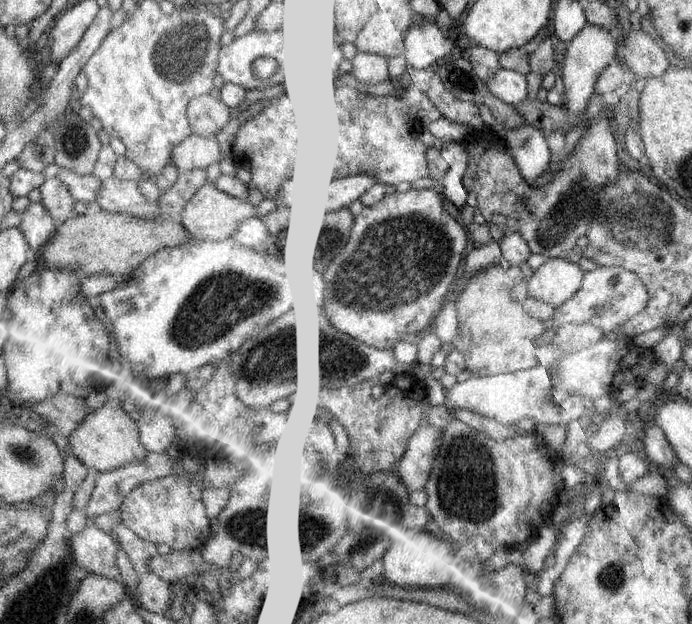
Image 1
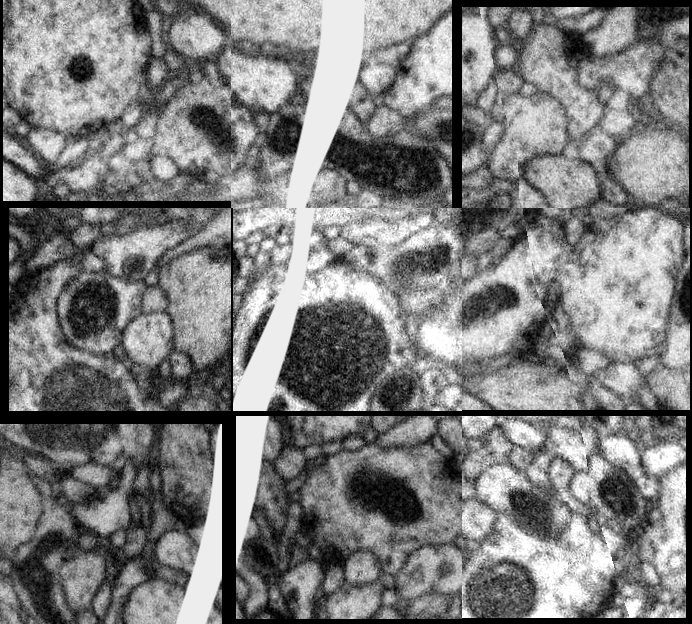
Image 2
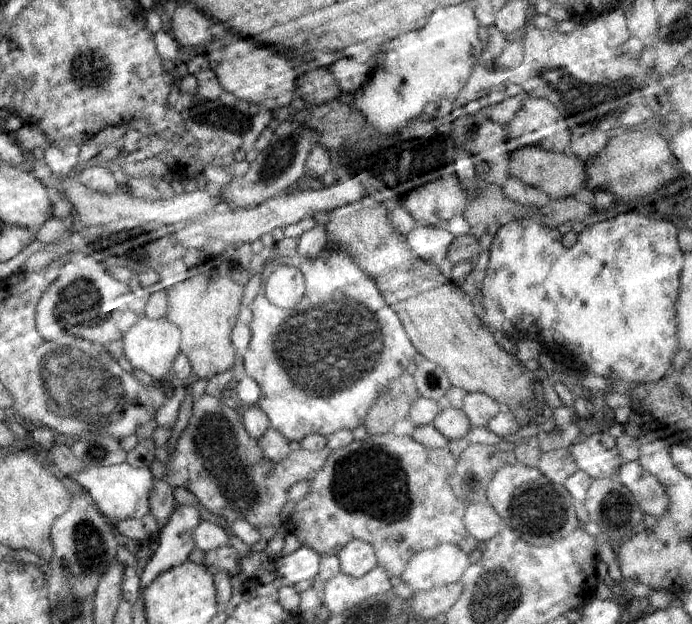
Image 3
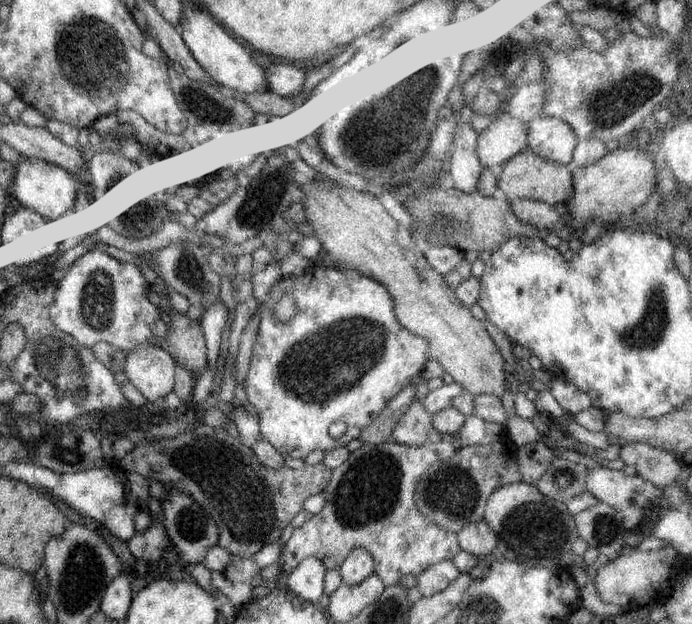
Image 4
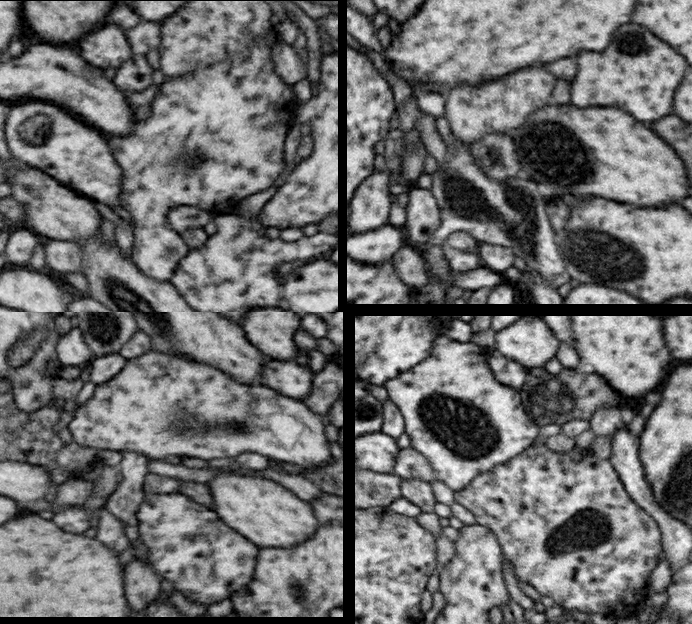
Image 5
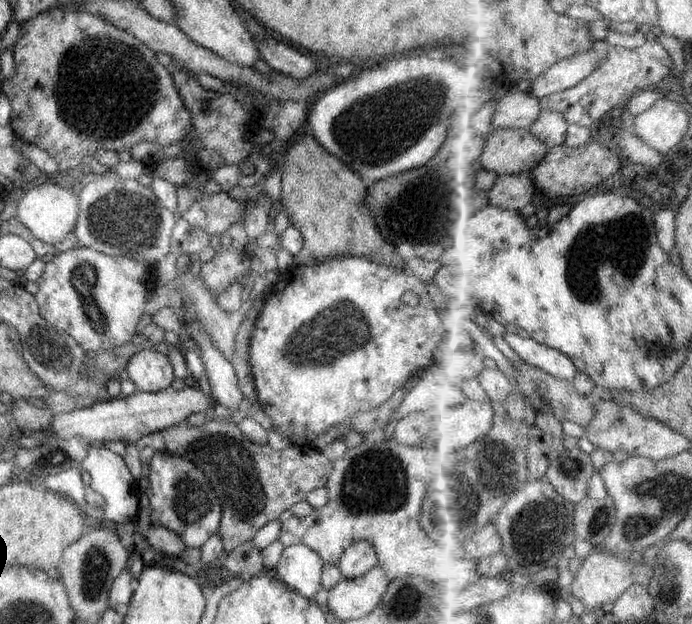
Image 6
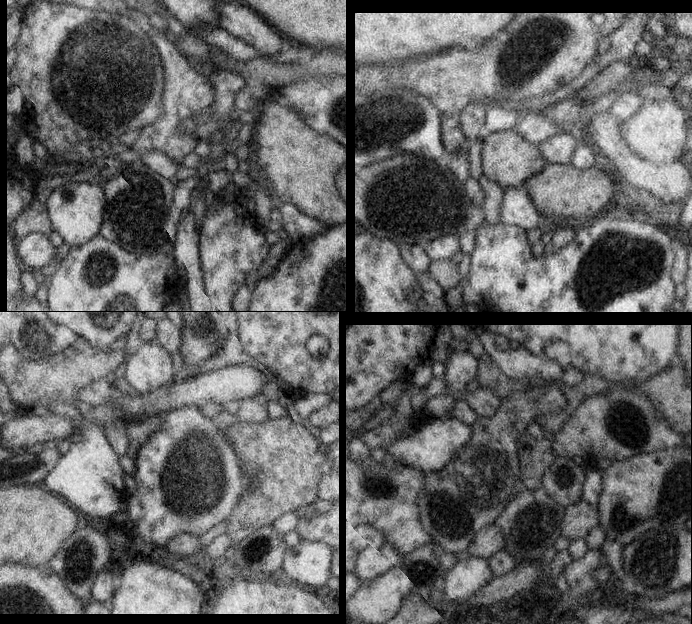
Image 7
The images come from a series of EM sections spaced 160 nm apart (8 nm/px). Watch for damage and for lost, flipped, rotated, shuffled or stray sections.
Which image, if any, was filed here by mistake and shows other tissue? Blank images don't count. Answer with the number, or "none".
5

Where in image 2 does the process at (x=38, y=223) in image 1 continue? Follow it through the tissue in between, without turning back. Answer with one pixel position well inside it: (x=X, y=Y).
(x=622, y=379)

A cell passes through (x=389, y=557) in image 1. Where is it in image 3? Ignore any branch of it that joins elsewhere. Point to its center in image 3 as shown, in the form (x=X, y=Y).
(x=254, y=74)

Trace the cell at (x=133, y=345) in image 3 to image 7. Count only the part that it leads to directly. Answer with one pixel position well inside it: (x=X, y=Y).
(x=151, y=367)

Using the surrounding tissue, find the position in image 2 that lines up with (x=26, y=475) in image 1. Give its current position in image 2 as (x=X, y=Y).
(x=665, y=157)

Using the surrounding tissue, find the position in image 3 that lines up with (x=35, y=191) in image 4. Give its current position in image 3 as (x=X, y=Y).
(x=24, y=207)

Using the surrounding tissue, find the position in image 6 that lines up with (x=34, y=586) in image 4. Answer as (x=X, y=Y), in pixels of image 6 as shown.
(x=49, y=581)

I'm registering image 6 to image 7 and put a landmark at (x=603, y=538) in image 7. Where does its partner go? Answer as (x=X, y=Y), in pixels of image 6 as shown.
(x=611, y=541)

